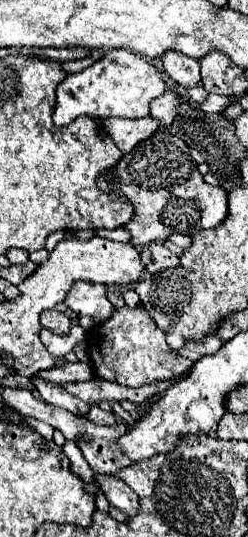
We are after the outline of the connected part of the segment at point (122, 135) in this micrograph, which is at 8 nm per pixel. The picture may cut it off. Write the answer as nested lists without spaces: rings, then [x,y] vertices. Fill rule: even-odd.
[[[121,117],[103,119],[101,125],[103,125],[105,133],[111,135],[115,145],[123,153],[129,153],[137,143],[149,139],[151,135],[155,135],[161,129],[157,119],[153,119],[153,117],[143,117],[143,119],[121,119]]]

